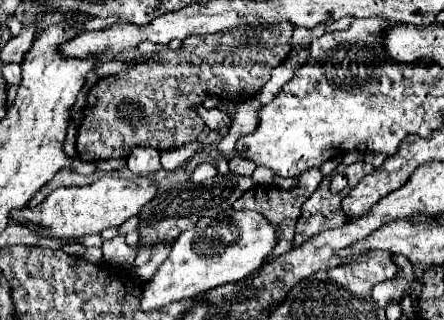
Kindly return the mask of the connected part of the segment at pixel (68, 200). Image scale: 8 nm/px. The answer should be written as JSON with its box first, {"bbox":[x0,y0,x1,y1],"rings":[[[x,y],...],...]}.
{"bbox":[36,177,158,239],"rings":[[[102,177],[92,185],[86,187],[60,187],[54,189],[42,203],[42,219],[36,223],[42,237],[58,237],[58,239],[70,239],[70,237],[84,237],[102,233],[110,227],[120,227],[126,219],[140,213],[140,209],[156,195],[158,185],[148,179],[114,179],[114,177]]]}

